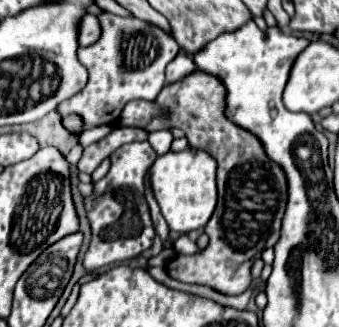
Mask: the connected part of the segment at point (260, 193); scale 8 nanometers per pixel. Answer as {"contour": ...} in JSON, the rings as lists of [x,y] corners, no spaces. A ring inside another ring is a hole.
{"contour":[[[194,70],[188,78],[166,84],[158,94],[156,104],[128,102],[120,114],[120,126],[134,126],[146,132],[180,128],[192,148],[206,150],[218,162],[218,204],[206,226],[210,246],[194,256],[174,256],[166,262],[166,272],[170,278],[180,282],[204,284],[230,296],[242,294],[252,282],[250,264],[264,246],[274,246],[276,238],[280,238],[280,222],[284,216],[288,188],[284,172],[266,158],[260,140],[224,116],[222,82],[206,72]],[[158,108],[168,108],[170,116],[158,118]]]}

